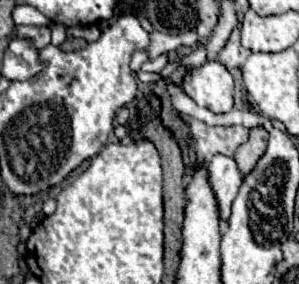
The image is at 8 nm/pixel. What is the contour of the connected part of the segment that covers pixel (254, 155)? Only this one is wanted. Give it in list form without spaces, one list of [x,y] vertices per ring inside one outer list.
[[[265,127],[249,129],[247,141],[241,147],[237,147],[237,151],[235,151],[235,161],[243,175],[247,175],[255,167],[259,157],[265,153],[267,139],[269,139],[269,131]]]

